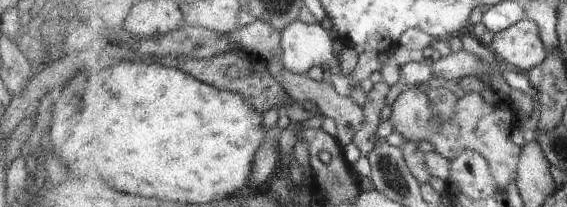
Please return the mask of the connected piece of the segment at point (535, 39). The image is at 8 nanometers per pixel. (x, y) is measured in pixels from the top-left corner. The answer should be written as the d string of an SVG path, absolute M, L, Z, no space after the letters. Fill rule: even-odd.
M528 17L508 30L495 34L490 48L498 59L522 71L530 71L543 64L549 54L538 22Z

